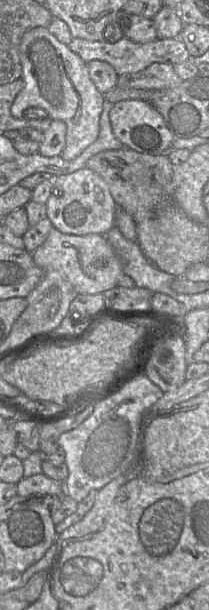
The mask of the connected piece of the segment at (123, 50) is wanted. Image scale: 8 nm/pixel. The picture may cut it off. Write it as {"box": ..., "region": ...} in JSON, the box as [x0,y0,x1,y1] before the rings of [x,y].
{"box":[68,36,191,76],"region":[[[124,36],[115,43],[73,38],[68,44],[68,47],[85,62],[100,60],[109,63],[113,66],[118,76],[122,74],[136,73],[153,63],[175,65],[191,59],[191,55],[185,44],[179,38],[156,38],[154,41],[148,43],[135,43]]]}

